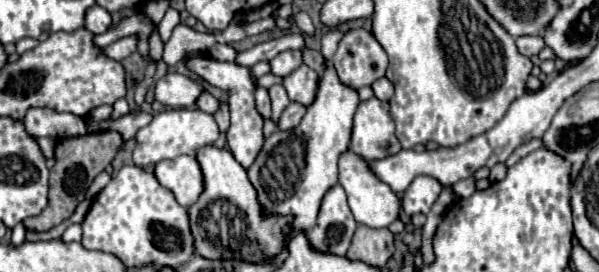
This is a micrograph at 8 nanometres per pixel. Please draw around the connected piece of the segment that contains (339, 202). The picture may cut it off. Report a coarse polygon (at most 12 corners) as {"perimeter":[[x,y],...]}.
{"perimeter":[[342,185],[322,199],[308,243],[346,255],[358,223]]}

